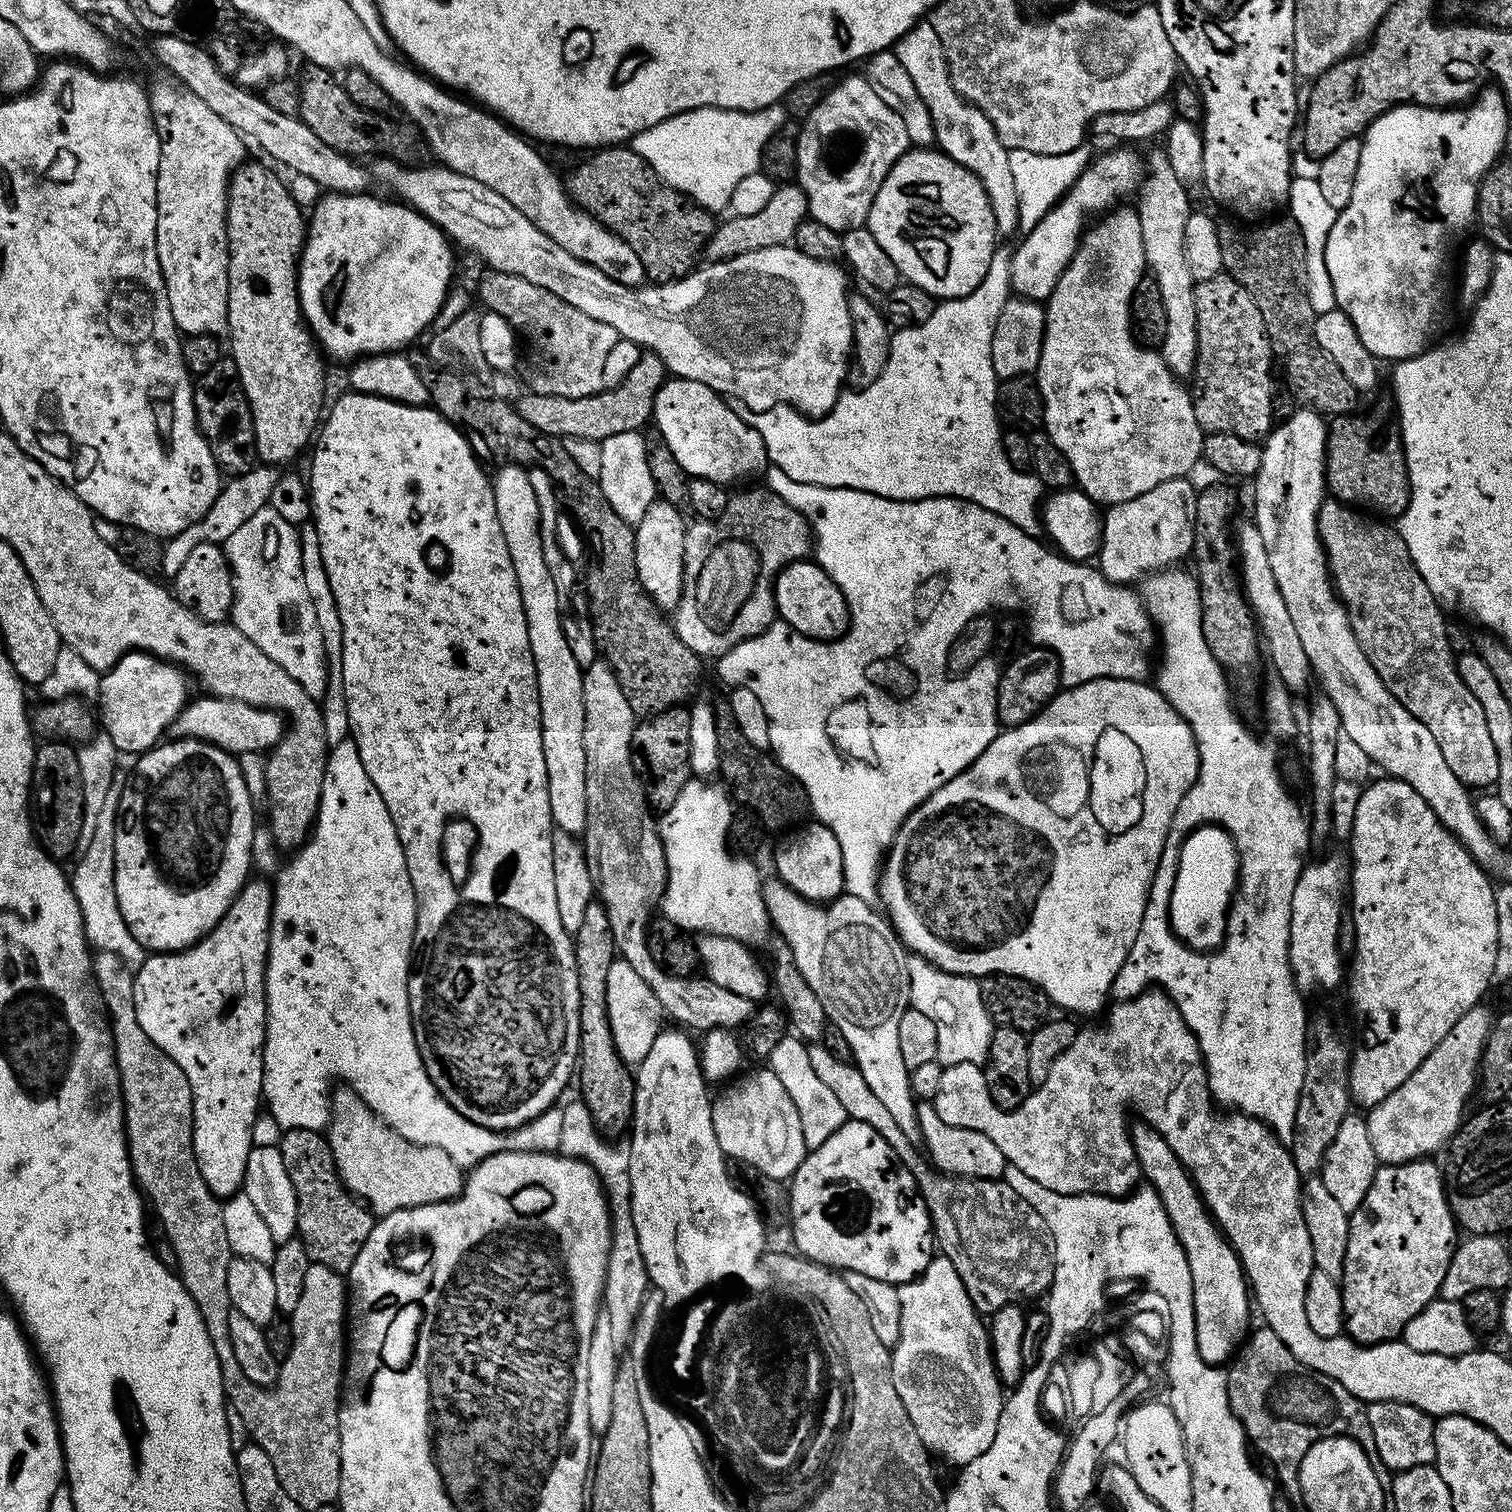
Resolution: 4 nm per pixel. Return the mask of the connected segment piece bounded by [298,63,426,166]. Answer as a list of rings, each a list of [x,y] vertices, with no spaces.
[[[309,63],[304,80],[299,81],[300,112],[298,117],[328,146],[351,158],[391,158],[401,164],[419,165],[426,156],[424,137],[411,122],[395,124],[387,115],[362,110],[346,94],[343,83],[327,68]]]

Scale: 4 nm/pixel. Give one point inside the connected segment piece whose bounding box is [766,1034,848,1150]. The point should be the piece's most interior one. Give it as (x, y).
(821, 1114)

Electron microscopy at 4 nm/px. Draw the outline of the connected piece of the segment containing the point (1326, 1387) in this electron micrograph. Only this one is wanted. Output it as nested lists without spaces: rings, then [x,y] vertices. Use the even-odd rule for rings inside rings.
[[[1260,1326],[1254,1332],[1241,1343],[1227,1369],[1228,1405],[1240,1419],[1251,1447],[1255,1451],[1257,1448],[1276,1467],[1283,1495],[1287,1497],[1292,1492],[1294,1478],[1300,1472],[1300,1460],[1306,1460],[1314,1444],[1314,1436],[1320,1434],[1354,1434],[1360,1438],[1370,1454],[1372,1466],[1380,1474],[1384,1488],[1392,1490],[1390,1470],[1380,1463],[1374,1446],[1365,1401],[1350,1394],[1350,1390],[1334,1382],[1334,1378],[1326,1378],[1326,1374],[1318,1374],[1302,1366],[1302,1362],[1286,1350],[1282,1338],[1278,1338],[1274,1330]]]

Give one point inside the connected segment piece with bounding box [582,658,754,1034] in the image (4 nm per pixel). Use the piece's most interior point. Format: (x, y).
(625, 839)

